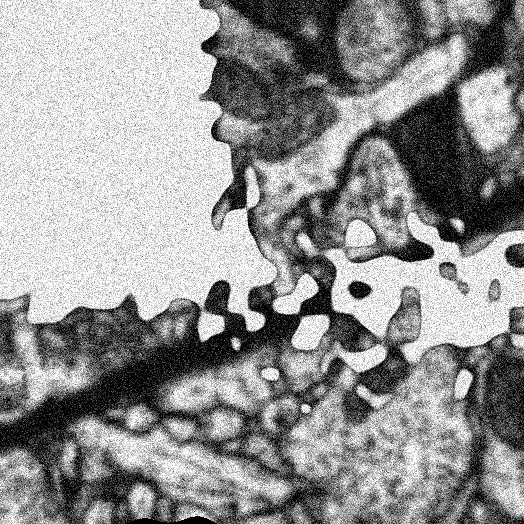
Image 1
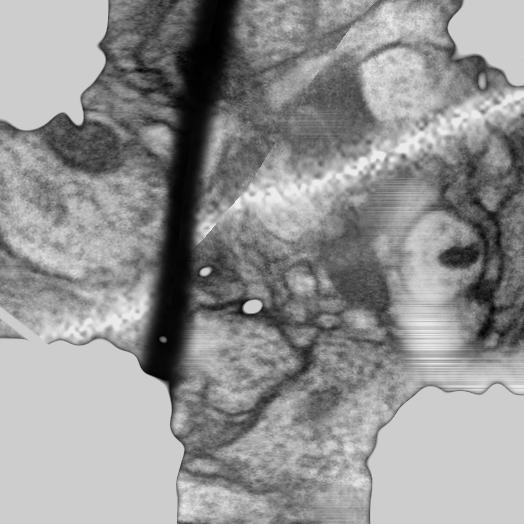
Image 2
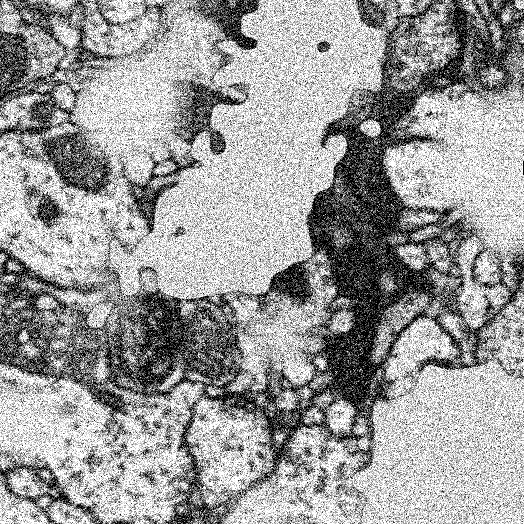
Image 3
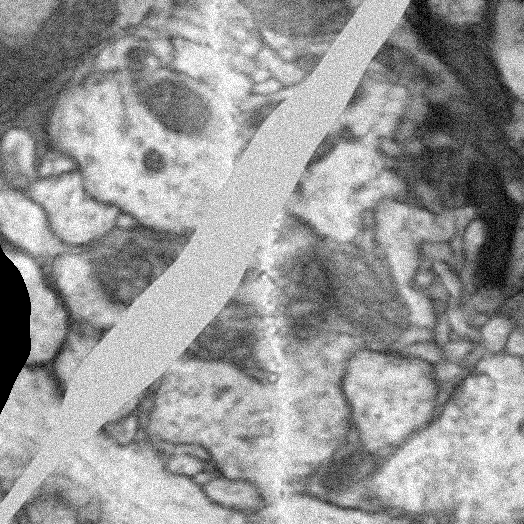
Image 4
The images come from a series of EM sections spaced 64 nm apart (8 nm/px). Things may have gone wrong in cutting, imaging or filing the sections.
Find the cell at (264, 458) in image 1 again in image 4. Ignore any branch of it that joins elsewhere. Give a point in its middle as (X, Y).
(357, 497)

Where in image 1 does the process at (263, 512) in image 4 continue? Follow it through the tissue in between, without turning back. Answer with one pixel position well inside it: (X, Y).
(224, 424)

